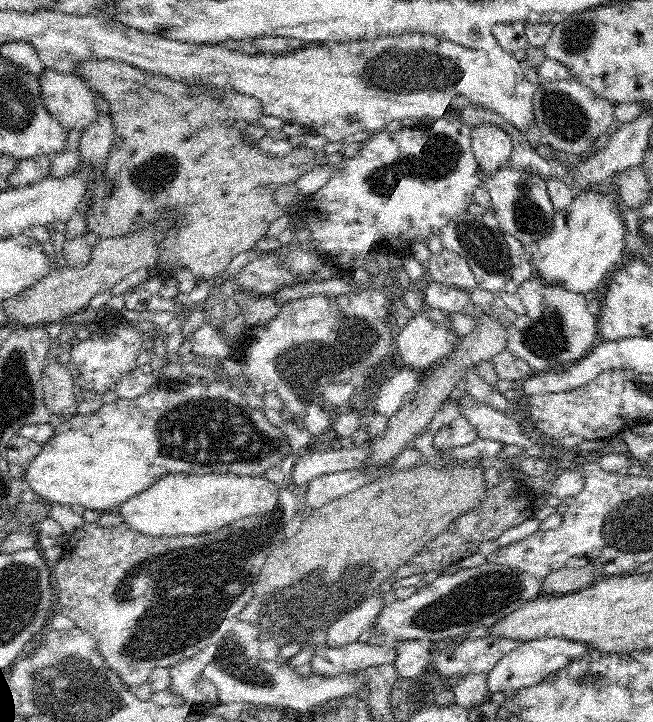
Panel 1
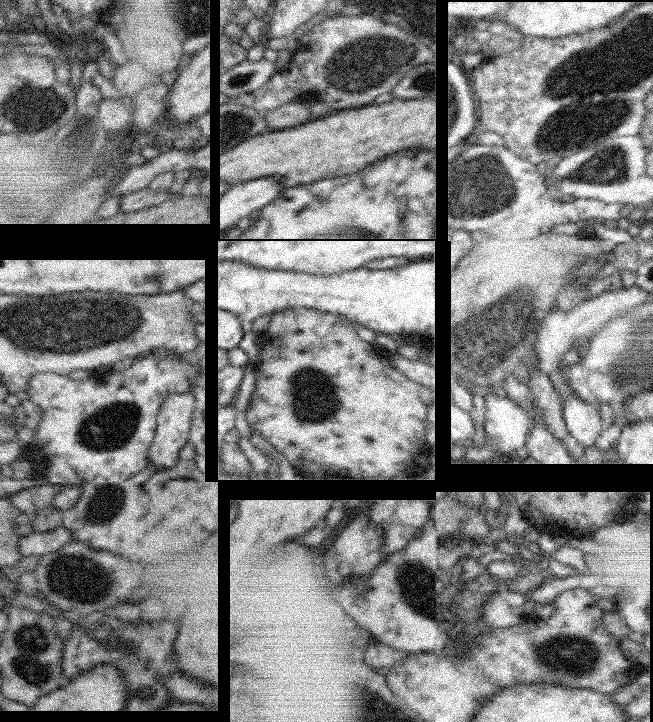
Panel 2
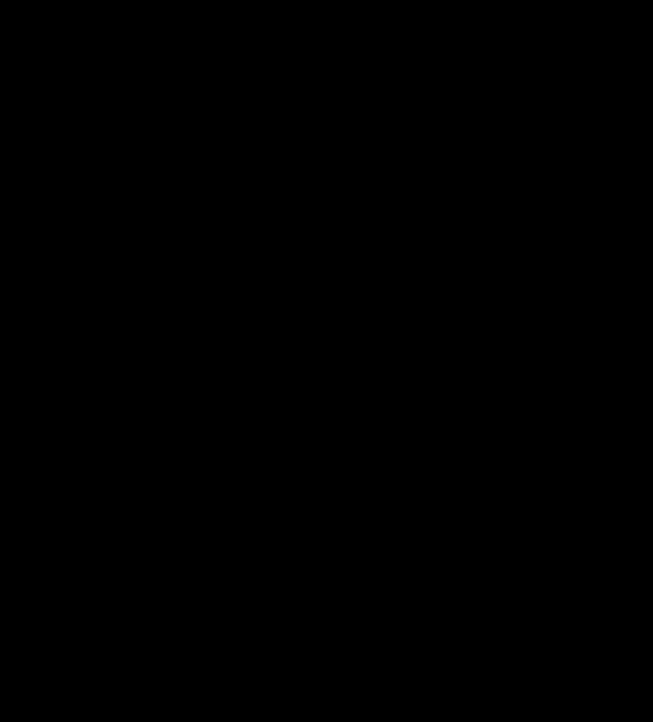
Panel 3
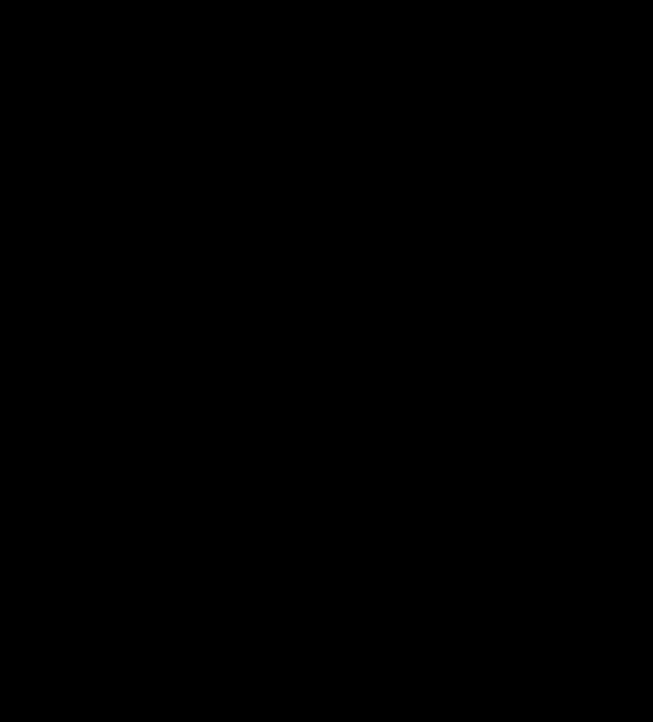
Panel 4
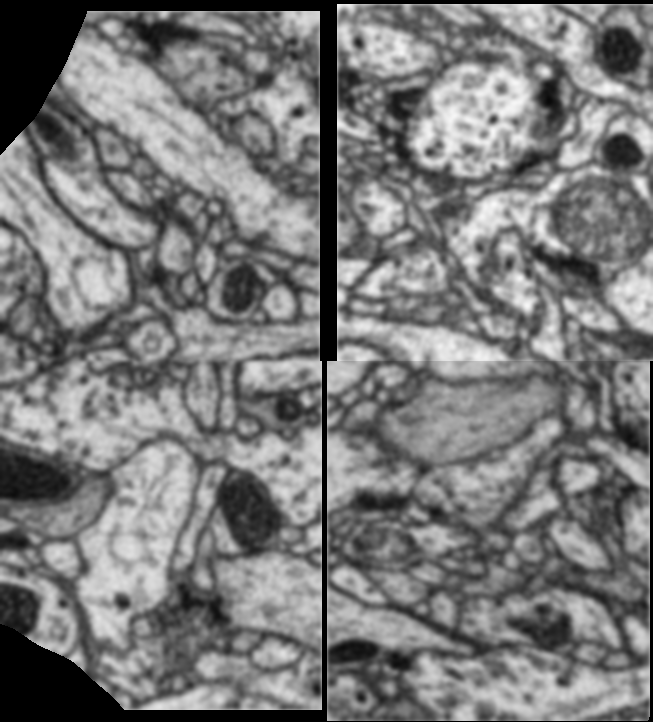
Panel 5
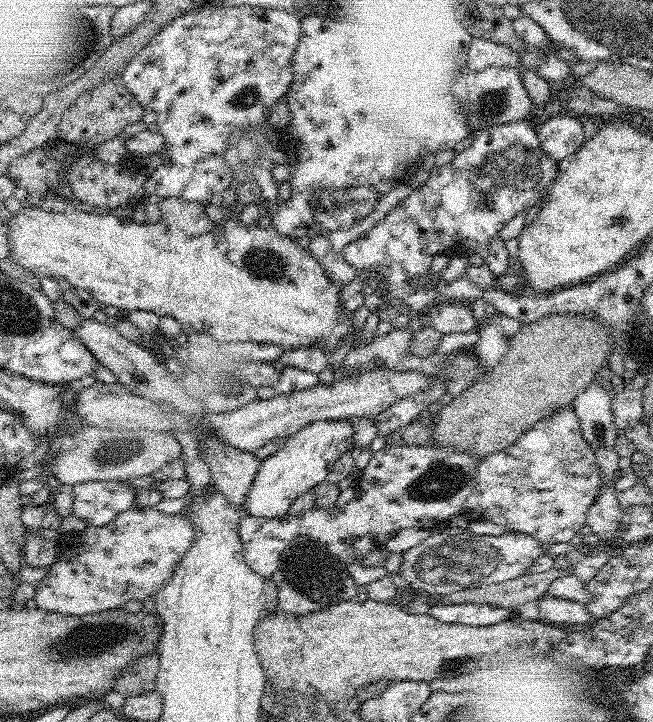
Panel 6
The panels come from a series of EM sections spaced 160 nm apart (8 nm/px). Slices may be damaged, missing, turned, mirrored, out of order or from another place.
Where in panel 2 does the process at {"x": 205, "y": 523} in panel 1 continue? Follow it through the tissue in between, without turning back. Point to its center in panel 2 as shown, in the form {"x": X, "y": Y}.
{"x": 538, "y": 719}

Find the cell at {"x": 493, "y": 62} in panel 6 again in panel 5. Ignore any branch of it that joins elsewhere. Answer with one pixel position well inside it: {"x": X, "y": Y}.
{"x": 594, "y": 116}

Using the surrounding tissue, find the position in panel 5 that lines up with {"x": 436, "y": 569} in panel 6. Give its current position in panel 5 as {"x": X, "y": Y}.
{"x": 359, "y": 544}

